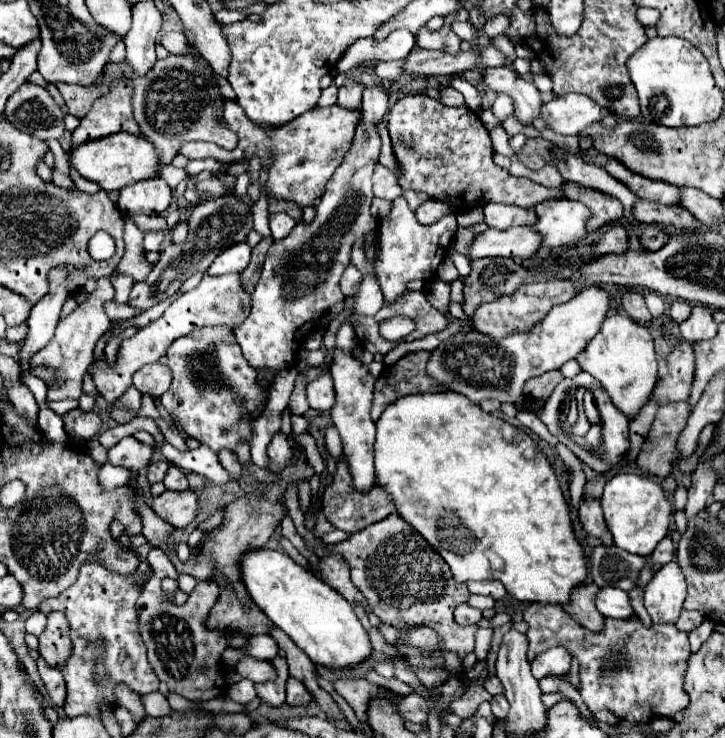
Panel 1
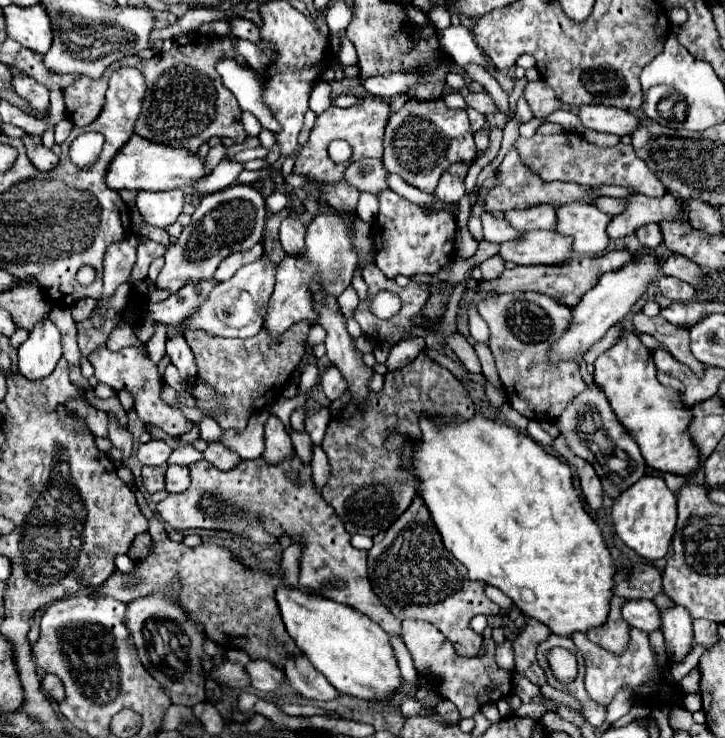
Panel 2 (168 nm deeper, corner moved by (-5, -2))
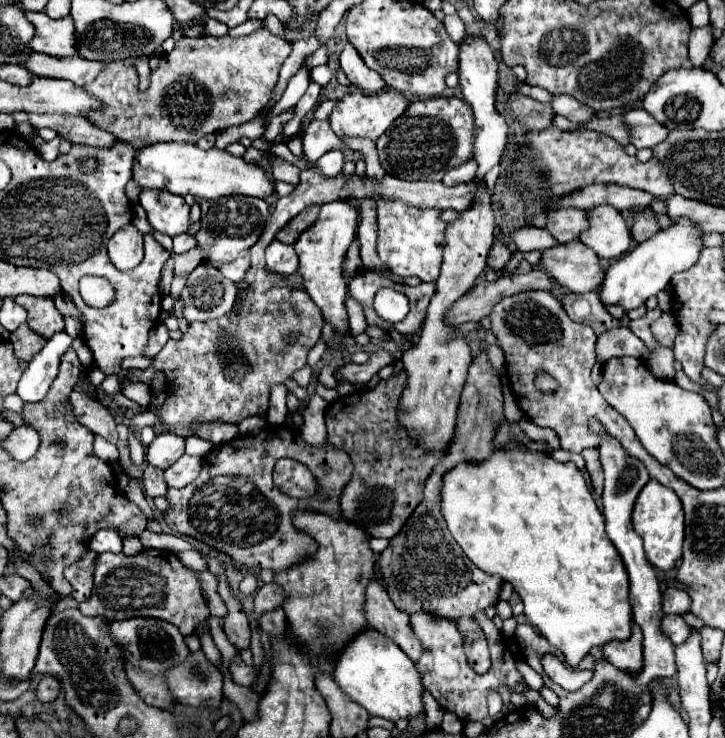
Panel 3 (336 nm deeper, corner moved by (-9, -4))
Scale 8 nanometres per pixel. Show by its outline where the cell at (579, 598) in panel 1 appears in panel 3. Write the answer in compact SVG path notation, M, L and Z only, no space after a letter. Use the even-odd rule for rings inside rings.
M632 622L632 636L624 642L610 640L602 646L604 658L624 672L638 672L642 668L642 630Z

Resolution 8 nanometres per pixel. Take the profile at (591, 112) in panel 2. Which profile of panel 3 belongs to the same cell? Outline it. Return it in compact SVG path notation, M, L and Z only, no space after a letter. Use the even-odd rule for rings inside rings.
M632 108L622 114L622 120L628 126L630 142L636 148L654 148L668 136L668 130L660 126L646 110Z

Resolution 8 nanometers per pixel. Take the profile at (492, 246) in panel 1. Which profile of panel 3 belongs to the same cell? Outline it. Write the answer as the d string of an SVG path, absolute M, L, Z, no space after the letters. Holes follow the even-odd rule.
M580 240L560 242L552 248L542 250L540 264L546 272L572 292L598 290L604 278L604 268L596 254Z

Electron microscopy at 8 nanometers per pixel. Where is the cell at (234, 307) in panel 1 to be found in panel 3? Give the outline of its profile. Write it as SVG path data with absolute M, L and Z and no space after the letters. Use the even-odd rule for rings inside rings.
M272 242L266 248L266 270L272 274L294 274L298 258L294 246L284 246L282 242Z

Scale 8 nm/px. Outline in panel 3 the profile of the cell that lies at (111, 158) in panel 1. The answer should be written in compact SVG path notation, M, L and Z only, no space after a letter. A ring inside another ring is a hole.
M188 142L152 144L136 150L132 178L140 188L168 190L178 196L192 194L194 198L206 202L216 202L218 198L230 194L266 198L274 192L274 184L268 180L266 172L260 166L248 164L244 162L244 158L232 156L226 150L218 150L218 148L200 150L196 144L188 144Z

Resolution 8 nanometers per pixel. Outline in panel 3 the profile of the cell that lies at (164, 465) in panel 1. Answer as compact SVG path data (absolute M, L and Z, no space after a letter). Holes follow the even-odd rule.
M146 466L142 482L144 482L144 490L146 490L146 494L150 498L166 496L166 492L168 492L168 486L166 486L166 480L164 480L164 472L160 468Z

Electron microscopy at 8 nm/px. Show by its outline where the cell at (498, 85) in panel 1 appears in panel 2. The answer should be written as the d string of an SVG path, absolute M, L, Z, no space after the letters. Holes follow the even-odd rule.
M544 80L526 84L524 96L536 118L546 118L554 110L562 108L562 100L552 92L552 88L548 88L548 84Z

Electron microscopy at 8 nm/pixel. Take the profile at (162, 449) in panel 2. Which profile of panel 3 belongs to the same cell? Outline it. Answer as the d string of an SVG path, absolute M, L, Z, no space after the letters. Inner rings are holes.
M164 432L158 434L154 438L154 442L148 446L146 450L146 462L166 470L168 466L172 466L180 456L184 454L184 438L172 434L172 432Z

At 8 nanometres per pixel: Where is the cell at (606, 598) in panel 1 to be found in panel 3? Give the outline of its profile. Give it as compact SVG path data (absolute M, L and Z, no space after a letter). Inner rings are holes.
M664 614L662 622L660 622L660 630L666 638L670 638L672 644L680 644L684 642L684 638L688 638L688 630L690 626L676 614Z

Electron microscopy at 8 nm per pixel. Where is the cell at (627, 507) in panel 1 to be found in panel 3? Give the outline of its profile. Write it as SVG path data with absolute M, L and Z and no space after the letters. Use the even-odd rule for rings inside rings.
M650 480L638 494L634 510L632 510L632 528L644 540L646 560L660 568L670 570L676 560L682 556L682 542L684 542L684 512L680 498L662 486L656 480Z

